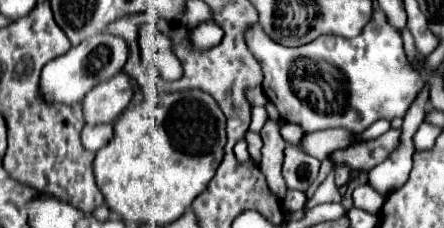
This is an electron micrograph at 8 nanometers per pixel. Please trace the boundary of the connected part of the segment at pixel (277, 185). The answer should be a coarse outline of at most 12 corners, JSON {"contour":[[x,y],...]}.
{"contour":[[268,120],[264,140],[260,170],[270,190],[282,198],[282,158],[286,140],[278,124]]}

